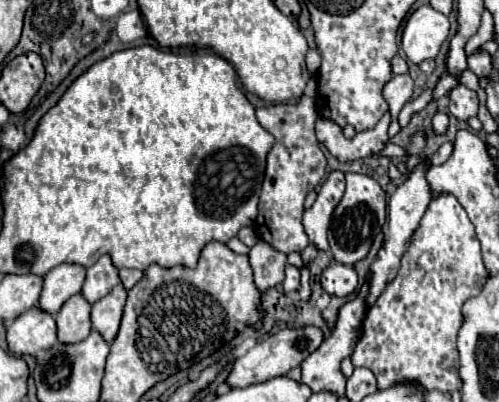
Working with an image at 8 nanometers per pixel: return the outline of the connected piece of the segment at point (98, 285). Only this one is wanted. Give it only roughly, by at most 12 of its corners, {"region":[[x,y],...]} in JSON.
{"region":[[104,254],[86,272],[82,294],[90,304],[120,282]]}

